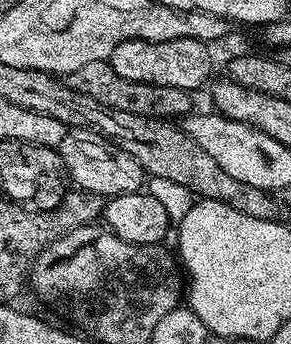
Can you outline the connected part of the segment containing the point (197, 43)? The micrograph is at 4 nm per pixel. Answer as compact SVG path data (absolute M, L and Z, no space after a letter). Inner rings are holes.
M124 40L112 48L108 61L116 76L124 80L197 92L211 81L210 69L214 62L210 59L210 50L211 47L200 40Z

